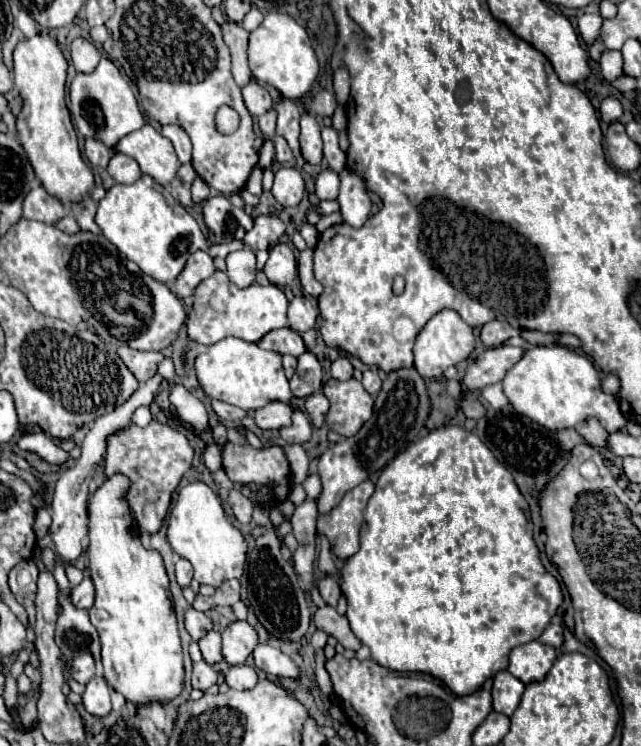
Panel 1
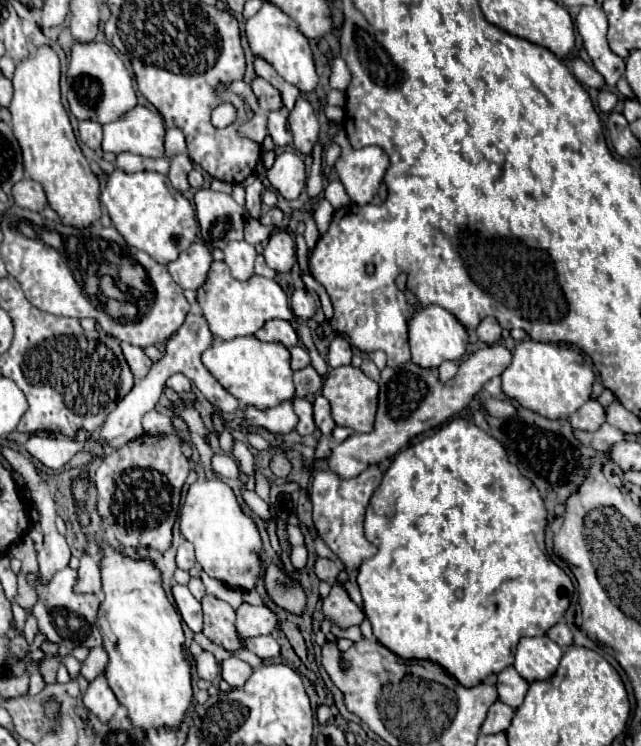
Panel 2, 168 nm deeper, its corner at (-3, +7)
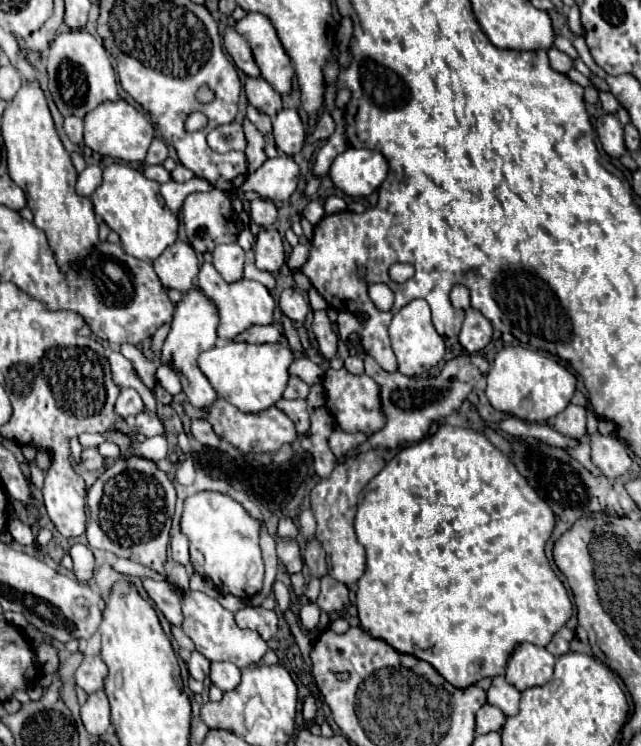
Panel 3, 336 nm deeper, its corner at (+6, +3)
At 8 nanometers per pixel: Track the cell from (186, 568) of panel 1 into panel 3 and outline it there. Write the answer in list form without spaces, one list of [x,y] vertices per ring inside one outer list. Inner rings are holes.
[[[179,533],[179,535],[175,535],[171,539],[171,557],[179,565],[187,565],[189,563],[189,543],[187,543],[185,535]]]

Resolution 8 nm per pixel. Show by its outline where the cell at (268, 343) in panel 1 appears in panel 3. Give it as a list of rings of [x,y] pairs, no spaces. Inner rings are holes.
[[[255,325],[235,337],[235,341],[247,341],[247,343],[279,343],[281,339],[283,335],[275,325]]]

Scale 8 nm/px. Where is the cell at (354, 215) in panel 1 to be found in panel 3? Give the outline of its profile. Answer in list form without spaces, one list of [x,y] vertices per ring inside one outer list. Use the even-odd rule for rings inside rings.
[[[347,149],[339,153],[329,169],[337,189],[349,197],[371,195],[387,175],[387,161],[379,151]]]

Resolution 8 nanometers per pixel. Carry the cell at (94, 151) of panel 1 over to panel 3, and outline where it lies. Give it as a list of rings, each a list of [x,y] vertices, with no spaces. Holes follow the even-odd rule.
[[[67,117],[65,119],[65,133],[71,139],[71,143],[81,145],[83,143],[83,119],[79,119],[79,117]]]

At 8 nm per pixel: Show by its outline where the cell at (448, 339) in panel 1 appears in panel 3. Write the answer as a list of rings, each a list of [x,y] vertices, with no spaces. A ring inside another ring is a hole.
[[[413,299],[399,313],[393,315],[393,321],[389,325],[389,337],[391,337],[391,347],[397,355],[399,371],[409,377],[427,373],[433,365],[437,365],[445,357],[445,351],[447,351],[445,339],[433,327],[431,309],[425,299]]]

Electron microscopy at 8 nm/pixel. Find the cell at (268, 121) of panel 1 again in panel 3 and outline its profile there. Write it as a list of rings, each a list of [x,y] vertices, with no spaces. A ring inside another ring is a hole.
[[[227,123],[217,129],[213,129],[207,135],[207,143],[213,151],[217,153],[227,153],[227,151],[245,151],[247,139],[243,133],[243,127],[239,123]]]

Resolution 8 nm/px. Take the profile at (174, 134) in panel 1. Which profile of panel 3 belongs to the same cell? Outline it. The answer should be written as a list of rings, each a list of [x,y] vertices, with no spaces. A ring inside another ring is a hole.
[[[155,137],[149,151],[147,151],[147,157],[145,157],[145,163],[149,165],[161,165],[165,159],[169,157],[169,151],[167,151],[167,145],[163,143],[161,137]]]

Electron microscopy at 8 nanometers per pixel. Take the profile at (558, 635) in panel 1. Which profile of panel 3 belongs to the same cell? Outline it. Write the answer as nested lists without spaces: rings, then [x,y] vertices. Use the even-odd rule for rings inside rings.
[[[555,633],[553,635],[553,639],[549,641],[549,645],[545,647],[551,655],[555,655],[555,657],[559,657],[559,655],[563,655],[563,653],[567,653],[569,651],[569,641],[567,639],[563,639],[559,633]]]

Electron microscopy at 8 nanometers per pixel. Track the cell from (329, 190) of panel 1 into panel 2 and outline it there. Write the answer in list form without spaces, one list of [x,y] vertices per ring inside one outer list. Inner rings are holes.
[[[330,181],[326,191],[324,191],[324,197],[330,201],[330,205],[334,209],[340,209],[340,207],[350,203],[350,197],[348,197],[348,193],[346,193],[346,189],[344,189],[344,185],[340,181]]]

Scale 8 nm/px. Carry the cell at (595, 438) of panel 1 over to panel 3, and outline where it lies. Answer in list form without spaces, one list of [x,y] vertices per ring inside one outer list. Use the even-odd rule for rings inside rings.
[[[569,405],[563,413],[559,413],[555,419],[553,419],[553,427],[563,433],[563,435],[569,435],[569,437],[575,437],[575,439],[581,439],[585,433],[587,433],[587,425],[585,425],[585,409],[583,407],[577,407],[577,405]]]

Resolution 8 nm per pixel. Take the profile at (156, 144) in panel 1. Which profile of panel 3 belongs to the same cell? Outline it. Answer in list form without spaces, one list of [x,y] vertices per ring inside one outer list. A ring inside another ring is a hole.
[[[123,99],[115,103],[105,101],[99,105],[99,109],[93,109],[85,117],[85,145],[103,157],[121,159],[125,163],[141,163],[145,159],[147,149],[153,141],[153,133],[155,131],[151,121]]]

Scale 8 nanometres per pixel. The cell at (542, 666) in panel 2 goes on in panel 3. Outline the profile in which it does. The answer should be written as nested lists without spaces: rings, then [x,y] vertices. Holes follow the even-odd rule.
[[[521,643],[507,663],[505,677],[513,687],[525,691],[535,685],[545,685],[553,675],[553,665],[555,657],[545,647]]]

